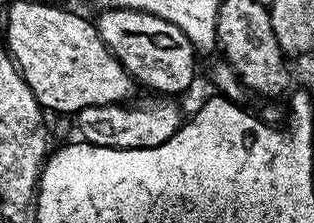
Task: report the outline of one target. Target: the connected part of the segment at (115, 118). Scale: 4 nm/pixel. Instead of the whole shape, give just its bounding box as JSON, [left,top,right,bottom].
[76,98,184,149]

